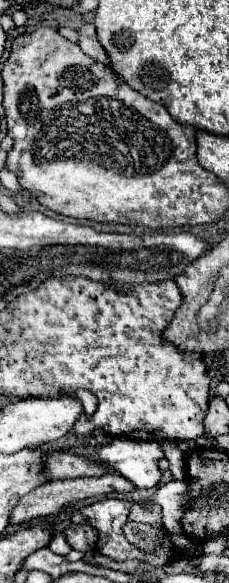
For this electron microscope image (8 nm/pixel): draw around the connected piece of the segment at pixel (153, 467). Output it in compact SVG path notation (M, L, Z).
M114 438L102 444L88 458L114 468L120 476L136 484L136 488L154 488L160 483L161 470L158 460L162 458L158 442L132 442L126 438Z

